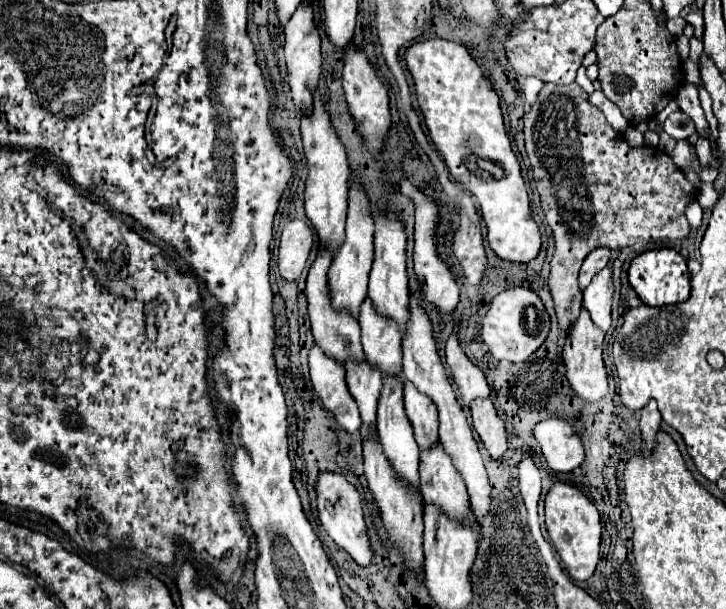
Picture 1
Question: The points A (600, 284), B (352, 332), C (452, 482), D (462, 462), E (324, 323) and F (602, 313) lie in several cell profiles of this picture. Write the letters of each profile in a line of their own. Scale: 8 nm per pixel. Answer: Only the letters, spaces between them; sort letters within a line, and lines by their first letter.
A F
B E
C
D

